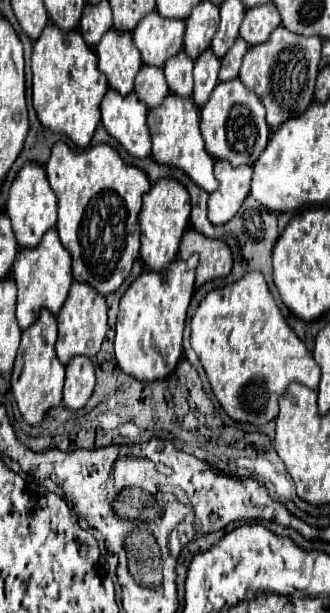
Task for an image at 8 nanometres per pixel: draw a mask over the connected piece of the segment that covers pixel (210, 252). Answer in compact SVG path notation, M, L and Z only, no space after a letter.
M188 228L180 240L180 258L188 260L192 254L200 256L200 264L196 268L196 284L204 284L214 278L228 276L232 270L232 254L228 244L222 240L206 238L204 234Z

